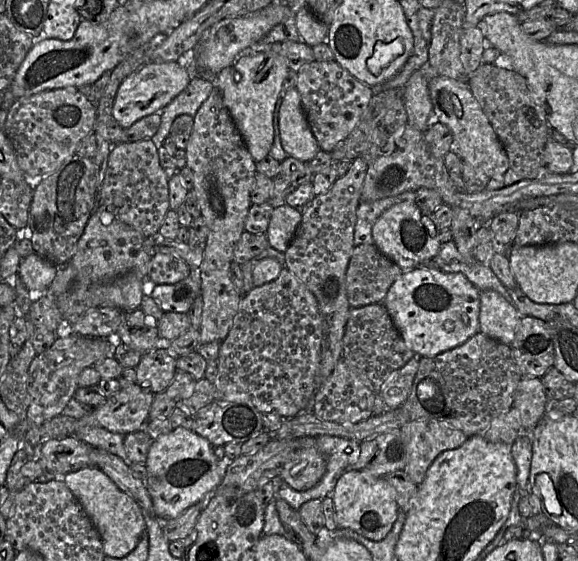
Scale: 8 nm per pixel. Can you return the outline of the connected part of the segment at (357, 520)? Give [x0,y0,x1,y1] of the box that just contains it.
[331,470,399,541]

